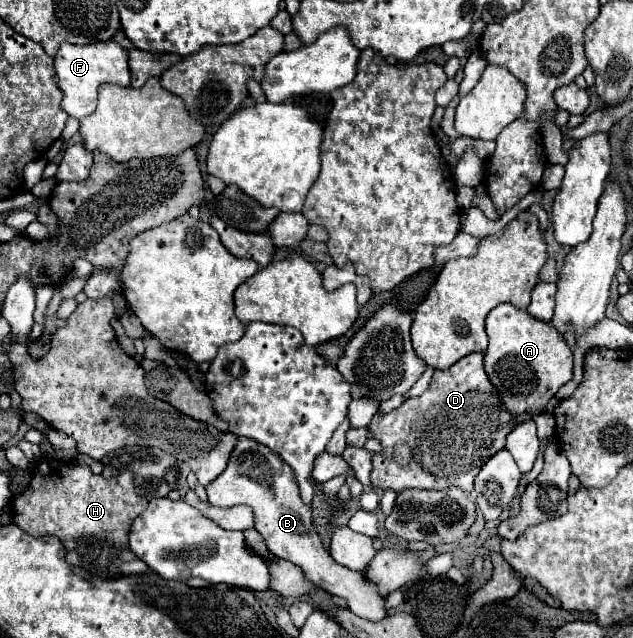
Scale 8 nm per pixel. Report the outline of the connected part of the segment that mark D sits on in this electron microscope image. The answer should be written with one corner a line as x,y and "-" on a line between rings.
473,353
473,355
467,355
463,357
461,361
457,361
455,365
451,365
451,369
445,369
445,371
435,371
433,373
433,381
431,385
425,389
423,395
419,397
413,397
413,399
407,399
401,407
393,409
391,413
387,415
375,415
369,429
375,433
375,439
381,441
383,445
383,455
373,455
373,471
371,471
371,483
375,487
381,487
381,489
393,489
393,491
401,491
401,489
451,489
451,487
459,487
463,489
465,493
471,493
473,491
473,479
477,477
479,469
485,465
485,461
489,461
499,449
505,447
505,437
513,431
513,427
517,423
513,423
513,415
511,413
505,413
505,405
501,405
501,397
499,393
493,389
485,369
483,369
483,353

